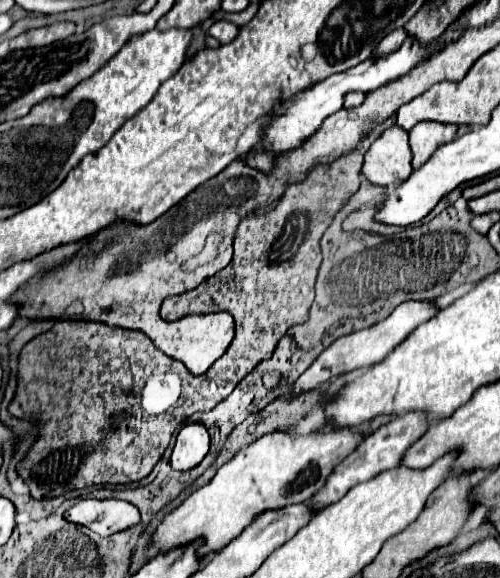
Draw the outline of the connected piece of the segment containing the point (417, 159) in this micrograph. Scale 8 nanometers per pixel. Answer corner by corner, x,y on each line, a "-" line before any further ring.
419,122
409,130
409,146
413,152
411,166
419,168
425,160
441,146
453,140
457,134
455,124
439,124
439,122

